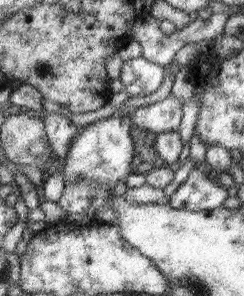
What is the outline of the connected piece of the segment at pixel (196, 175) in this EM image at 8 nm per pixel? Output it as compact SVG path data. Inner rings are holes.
M204 164L196 165L181 187L170 200L170 206L177 210L207 211L220 208L228 198L227 190L216 182L216 176Z

